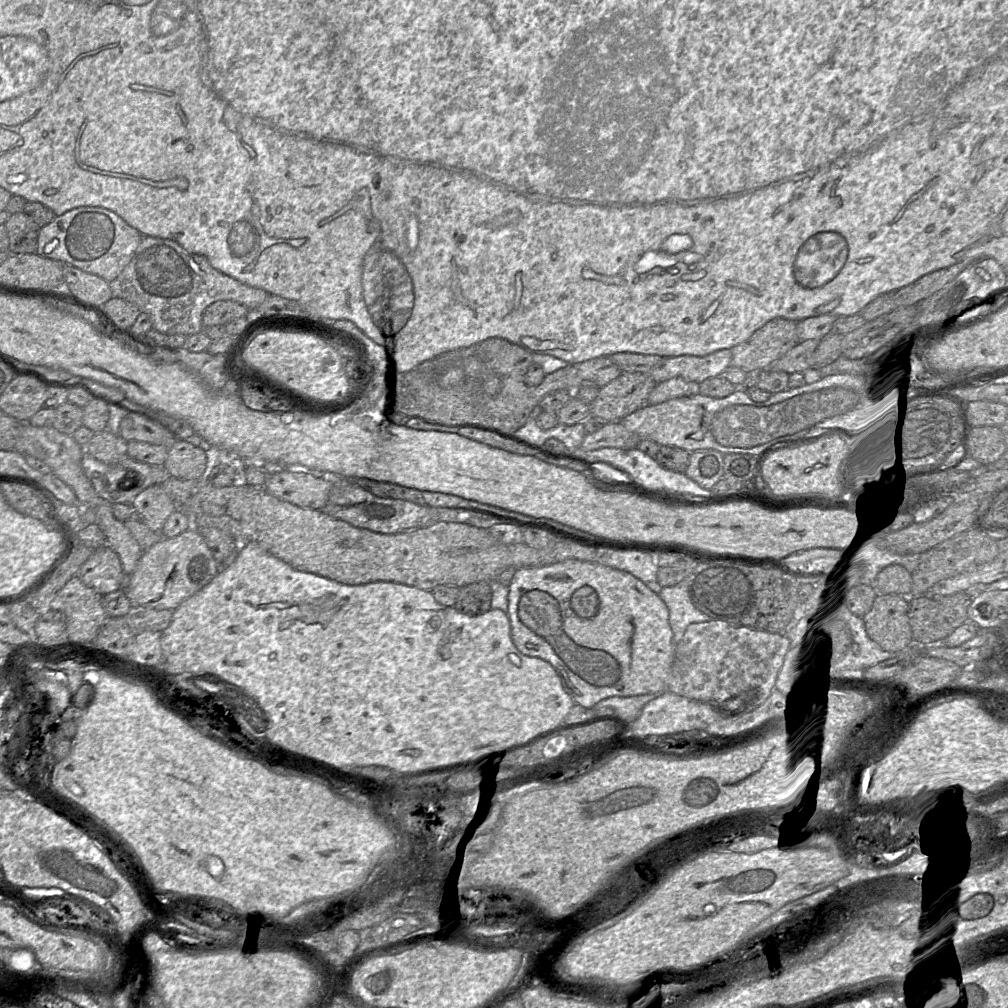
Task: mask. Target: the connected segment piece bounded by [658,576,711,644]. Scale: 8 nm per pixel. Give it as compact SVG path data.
M688 576L674 586L662 587L658 595L669 610L674 644L683 638L690 624L711 620L709 615L694 606L688 591Z

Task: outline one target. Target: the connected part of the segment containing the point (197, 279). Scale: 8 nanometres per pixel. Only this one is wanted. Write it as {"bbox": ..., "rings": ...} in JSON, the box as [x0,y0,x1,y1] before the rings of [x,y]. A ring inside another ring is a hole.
{"bbox":[109,236,269,336],"rings":[[[151,236],[141,238],[131,261],[109,285],[112,297],[136,305],[149,315],[153,328],[166,335],[189,336],[201,331],[204,310],[217,300],[232,300],[251,311],[269,295],[221,273],[204,256],[187,252],[175,241]]]}

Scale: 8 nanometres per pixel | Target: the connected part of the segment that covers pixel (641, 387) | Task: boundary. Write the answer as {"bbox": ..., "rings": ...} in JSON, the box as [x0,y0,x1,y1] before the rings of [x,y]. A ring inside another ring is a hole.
{"bbox":[590,372,656,421],"rings":[[[622,372],[620,376],[600,387],[598,396],[590,404],[590,415],[602,421],[620,421],[648,404],[648,396],[656,384],[650,374]]]}

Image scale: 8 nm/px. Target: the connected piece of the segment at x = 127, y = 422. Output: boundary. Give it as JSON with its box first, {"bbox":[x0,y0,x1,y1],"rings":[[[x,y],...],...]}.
{"bbox":[118,411,177,446],"rings":[[[129,411],[120,422],[118,435],[125,441],[142,441],[171,446],[177,438],[159,422],[144,414]]]}

